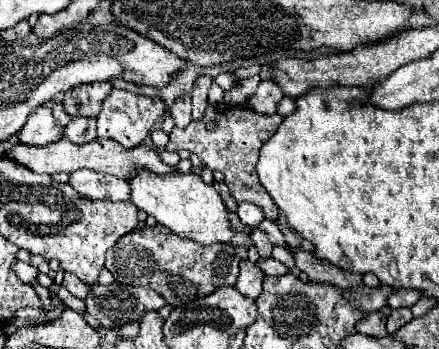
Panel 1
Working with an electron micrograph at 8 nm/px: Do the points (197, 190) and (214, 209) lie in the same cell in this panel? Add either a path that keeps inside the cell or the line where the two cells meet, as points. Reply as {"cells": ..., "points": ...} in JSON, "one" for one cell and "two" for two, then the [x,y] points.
{"cells":"one","points":[[206,207]]}

